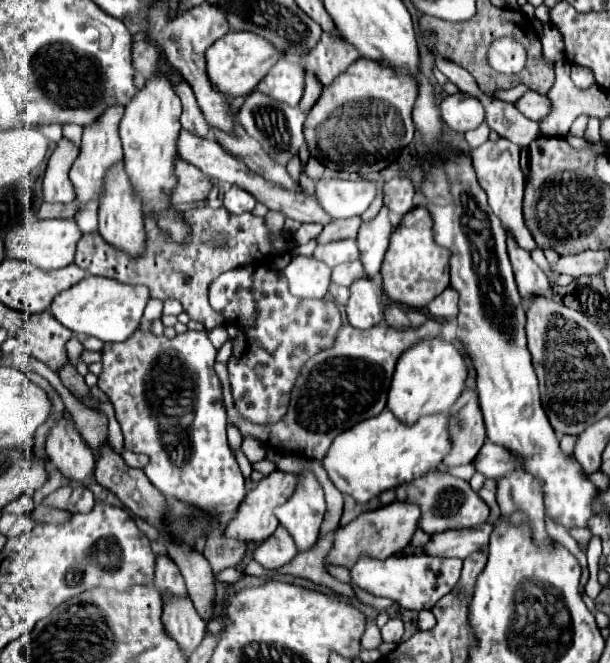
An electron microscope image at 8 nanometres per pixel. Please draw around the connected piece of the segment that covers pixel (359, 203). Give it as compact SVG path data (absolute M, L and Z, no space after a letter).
M322 176L316 182L316 200L330 214L330 218L360 216L374 200L376 184L370 180L342 180Z

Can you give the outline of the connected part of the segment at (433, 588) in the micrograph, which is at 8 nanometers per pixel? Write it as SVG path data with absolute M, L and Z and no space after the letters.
M414 554L414 556L390 556L388 560L376 560L370 556L362 556L354 568L350 570L354 582L372 592L374 596L390 598L392 602L398 602L406 610L430 610L444 594L448 594L460 578L462 560L458 558L434 558L426 554Z

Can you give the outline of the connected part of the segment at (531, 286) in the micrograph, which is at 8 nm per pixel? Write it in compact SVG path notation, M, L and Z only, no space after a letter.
M508 234L508 256L514 268L514 276L516 276L516 284L518 290L524 298L524 302L528 302L528 298L532 298L532 294L548 294L548 278L546 274L540 270L540 266L532 260L530 252L520 248L514 240L512 234Z

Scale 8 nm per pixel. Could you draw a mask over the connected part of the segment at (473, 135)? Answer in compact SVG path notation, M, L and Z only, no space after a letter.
M484 122L484 124L478 126L476 130L466 132L466 142L468 142L470 148L478 148L478 146L482 146L482 144L488 140L488 134L490 134L490 128L488 128L488 124Z

